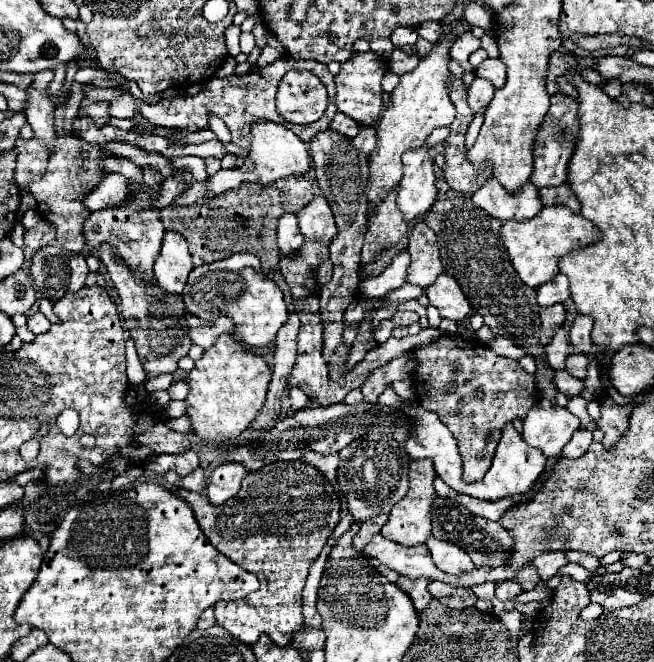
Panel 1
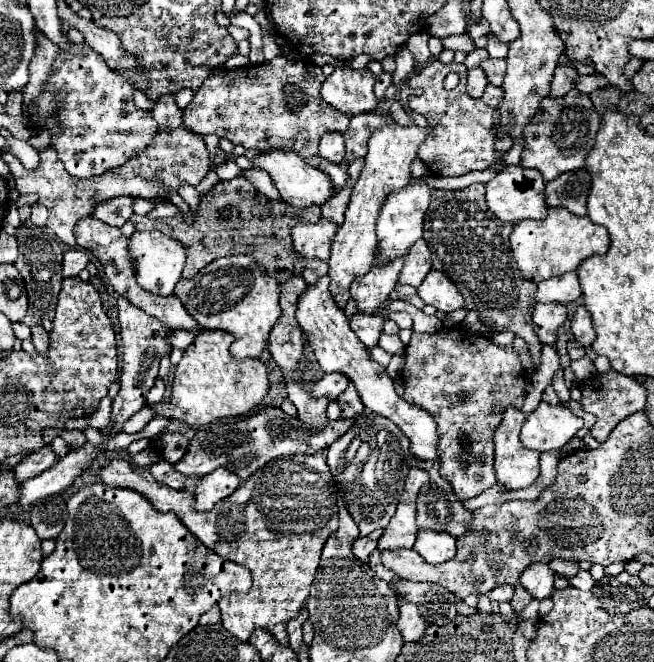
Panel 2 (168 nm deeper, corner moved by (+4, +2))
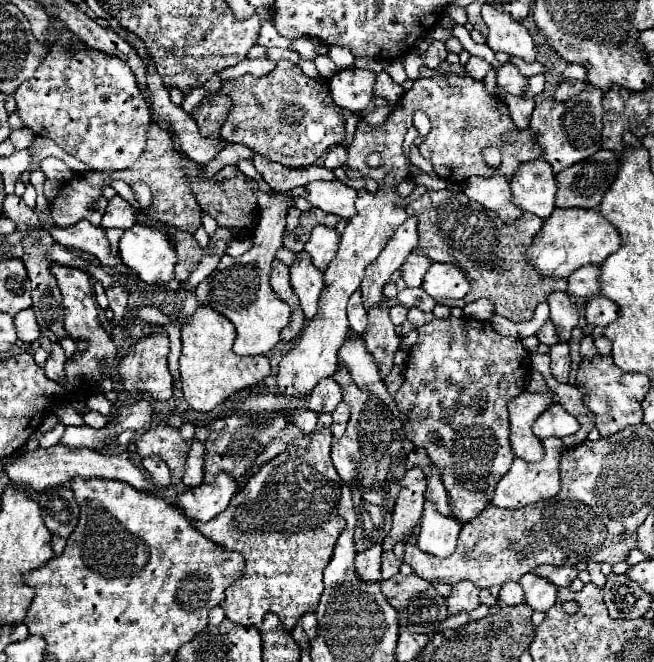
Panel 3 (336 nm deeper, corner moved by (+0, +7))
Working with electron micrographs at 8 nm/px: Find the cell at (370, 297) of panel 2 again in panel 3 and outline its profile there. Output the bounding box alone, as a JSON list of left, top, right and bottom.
[365,297,399,377]

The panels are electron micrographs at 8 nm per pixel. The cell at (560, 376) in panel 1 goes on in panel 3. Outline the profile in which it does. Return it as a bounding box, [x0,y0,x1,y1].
[537,321,559,347]

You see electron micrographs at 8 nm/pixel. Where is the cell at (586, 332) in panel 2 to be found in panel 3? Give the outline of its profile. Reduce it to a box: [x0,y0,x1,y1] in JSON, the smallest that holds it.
[585,295,619,327]

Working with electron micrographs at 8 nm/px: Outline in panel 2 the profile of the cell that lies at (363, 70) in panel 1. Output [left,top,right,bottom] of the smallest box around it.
[321,68,377,116]

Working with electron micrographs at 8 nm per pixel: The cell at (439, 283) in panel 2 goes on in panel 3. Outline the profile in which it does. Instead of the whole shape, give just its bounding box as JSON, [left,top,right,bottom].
[423,263,469,299]

